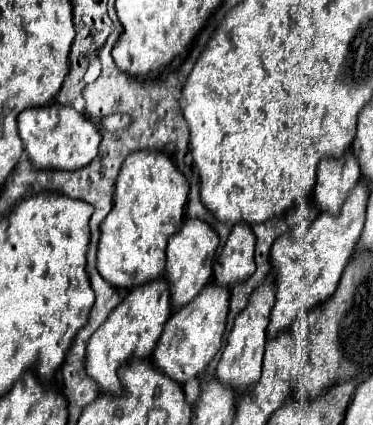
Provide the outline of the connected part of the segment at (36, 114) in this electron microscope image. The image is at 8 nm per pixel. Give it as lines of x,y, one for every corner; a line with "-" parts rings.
46,104
42,108
28,108
18,116
18,134
24,144
28,160
38,170
78,170
90,164
104,140
106,132
124,132
128,130
128,116
106,116
98,124
92,122
84,112
74,110
72,106

